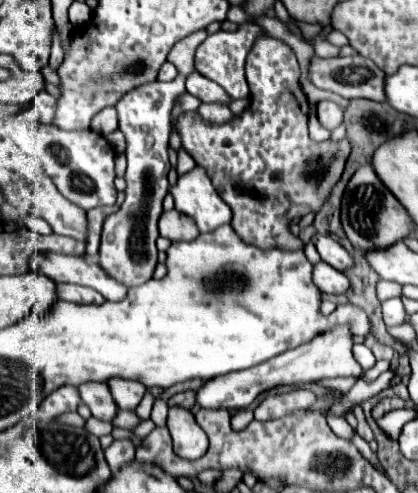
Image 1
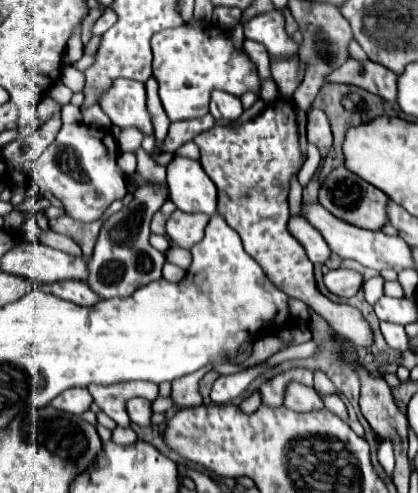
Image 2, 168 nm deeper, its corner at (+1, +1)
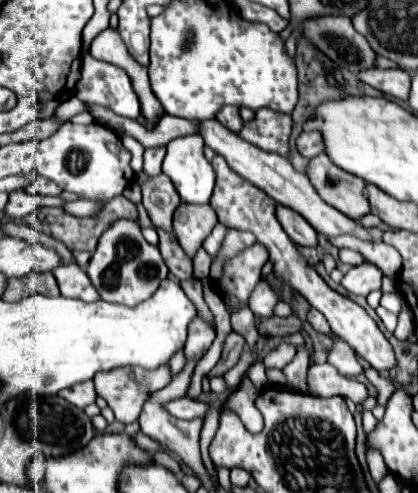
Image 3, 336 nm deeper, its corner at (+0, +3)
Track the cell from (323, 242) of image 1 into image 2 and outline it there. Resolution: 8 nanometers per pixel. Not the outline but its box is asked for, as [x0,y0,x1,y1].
[287,217,331,263]

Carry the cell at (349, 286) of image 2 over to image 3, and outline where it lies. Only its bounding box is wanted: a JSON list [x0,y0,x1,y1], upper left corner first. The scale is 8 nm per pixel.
[342,263,382,297]

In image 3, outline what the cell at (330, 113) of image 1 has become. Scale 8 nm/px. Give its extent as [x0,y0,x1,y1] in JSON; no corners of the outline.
[296,131,324,159]

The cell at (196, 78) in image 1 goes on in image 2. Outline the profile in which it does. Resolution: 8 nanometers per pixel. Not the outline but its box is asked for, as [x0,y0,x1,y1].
[211,91,243,121]

